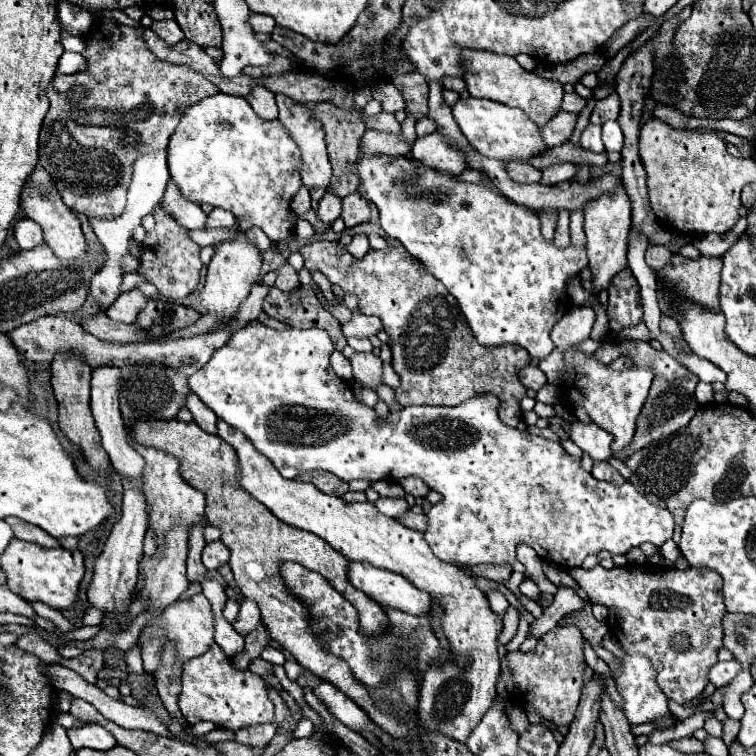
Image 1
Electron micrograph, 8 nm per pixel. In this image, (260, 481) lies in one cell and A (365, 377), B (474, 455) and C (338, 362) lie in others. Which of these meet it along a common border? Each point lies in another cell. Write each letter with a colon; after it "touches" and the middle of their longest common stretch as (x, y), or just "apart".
A: apart
B: touches (257, 450)
C: apart

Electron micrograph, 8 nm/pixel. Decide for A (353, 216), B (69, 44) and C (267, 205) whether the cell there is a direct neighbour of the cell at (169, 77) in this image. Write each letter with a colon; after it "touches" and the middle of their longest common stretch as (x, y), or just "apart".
A: apart
B: touches (85, 44)
C: touches (185, 111)

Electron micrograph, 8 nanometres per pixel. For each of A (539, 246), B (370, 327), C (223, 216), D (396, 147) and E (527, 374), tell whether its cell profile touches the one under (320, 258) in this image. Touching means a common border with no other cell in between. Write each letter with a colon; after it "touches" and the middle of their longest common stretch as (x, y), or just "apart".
A: touches (460, 308)
B: touches (372, 315)
C: apart
D: apart
E: touches (519, 377)

